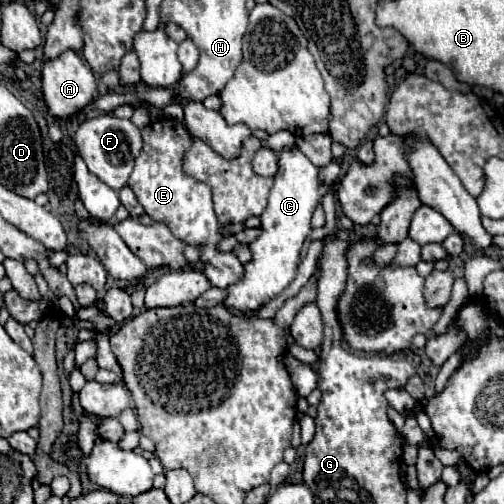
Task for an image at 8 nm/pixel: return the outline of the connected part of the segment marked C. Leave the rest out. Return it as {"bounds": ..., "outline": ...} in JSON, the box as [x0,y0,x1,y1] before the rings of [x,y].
{"bounds":[226,151,322,311],"outline":[[[282,151],[278,161],[278,173],[274,175],[274,187],[268,195],[268,207],[262,213],[262,231],[258,239],[250,243],[250,251],[254,259],[244,265],[244,279],[230,285],[226,305],[234,307],[236,311],[256,311],[266,301],[276,297],[296,275],[300,263],[300,249],[310,233],[310,219],[314,209],[322,203],[322,195],[318,193],[320,179],[318,169],[302,155],[302,151]]]}

